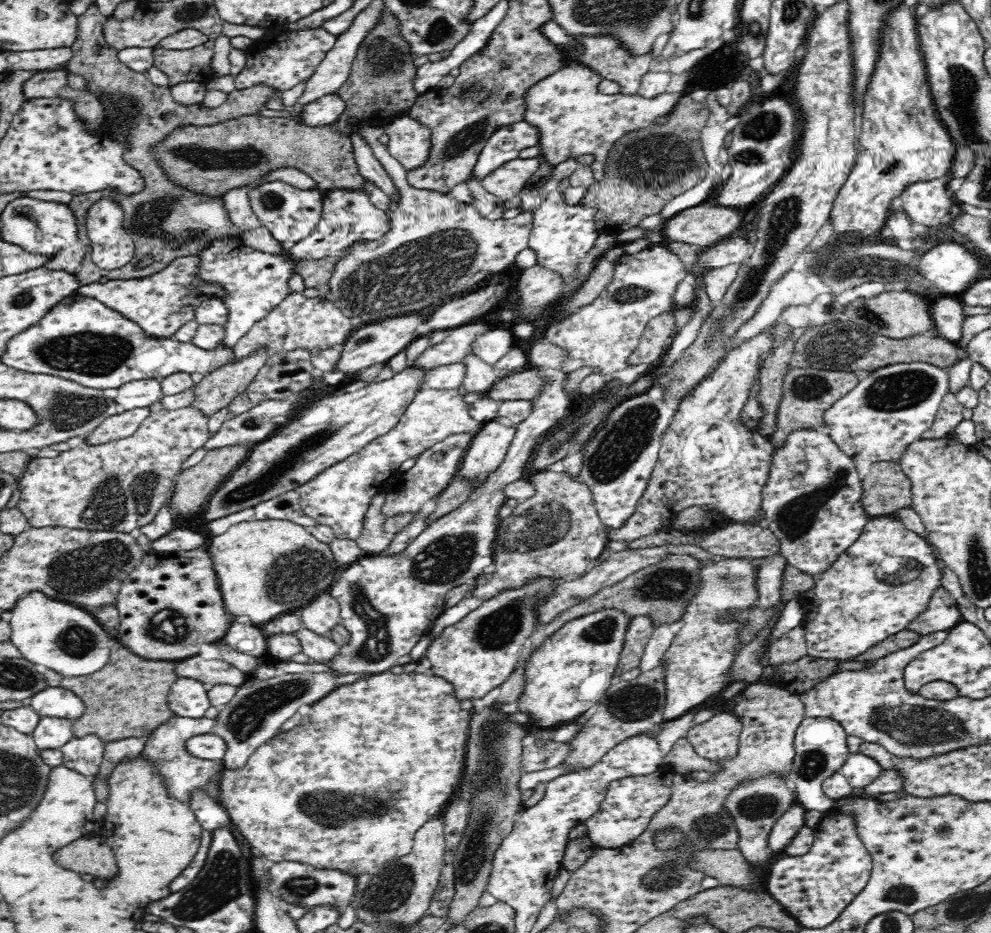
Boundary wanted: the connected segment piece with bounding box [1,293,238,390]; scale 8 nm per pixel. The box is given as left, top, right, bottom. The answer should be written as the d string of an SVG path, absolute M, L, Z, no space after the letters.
M72 293L64 302L54 306L39 324L27 328L24 332L13 336L7 342L6 352L1 362L23 372L33 374L50 374L62 379L72 380L84 387L106 390L120 389L128 382L156 379L161 381L172 374L186 372L187 374L208 375L216 372L217 368L237 361L238 357L232 347L224 344L216 346L214 350L204 350L196 345L175 341L173 338L156 338L146 335L144 329L132 320L121 316L98 300Z

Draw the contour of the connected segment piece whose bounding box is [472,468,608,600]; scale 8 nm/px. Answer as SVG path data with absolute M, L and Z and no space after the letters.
M549 468L547 470L542 470L539 473L531 474L528 479L531 480L531 483L533 484L533 487L536 488L537 493L528 500L521 501L518 506L513 508L512 516L508 516L508 518L501 520L500 528L497 528L497 539L495 540L495 545L493 548L493 563L489 567L486 567L486 572L482 573L476 579L477 583L474 590L472 590L472 595L474 598L488 600L488 598L492 598L492 596L500 594L500 592L502 592L502 590L506 590L506 588L518 588L518 586L524 586L524 584L530 583L530 580L534 580L536 576L555 576L555 578L562 578L562 580L565 580L571 579L569 576L571 574L584 575L593 566L593 563L597 560L600 554L604 552L604 549L607 548L607 528L600 521L600 516L597 513L596 507L594 506L594 499L592 498L592 493L590 492L588 485L584 484L582 481L578 481L578 477L572 479L572 477L568 477L568 475L566 475L564 472L556 473L551 471Z

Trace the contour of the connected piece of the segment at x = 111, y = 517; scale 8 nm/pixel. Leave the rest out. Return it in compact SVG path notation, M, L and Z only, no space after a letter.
M194 407L175 411L161 409L150 413L128 438L101 445L86 445L82 441L71 450L60 453L57 458L33 457L19 482L21 498L17 507L24 513L29 528L52 526L80 531L122 531L124 534L136 534L141 527L151 524L160 509L168 504L174 478L182 472L184 461L196 449L202 448L211 437L208 419Z

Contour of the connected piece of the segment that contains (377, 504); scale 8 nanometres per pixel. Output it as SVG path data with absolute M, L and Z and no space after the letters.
M381 492L372 498L361 535L355 540L366 555L380 555L391 543L384 529L387 517L381 510L385 504L385 496L386 494Z

